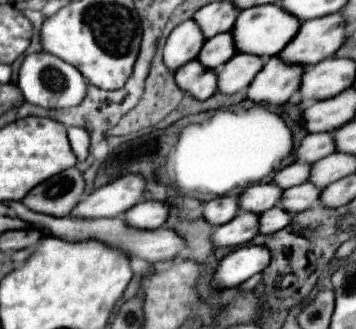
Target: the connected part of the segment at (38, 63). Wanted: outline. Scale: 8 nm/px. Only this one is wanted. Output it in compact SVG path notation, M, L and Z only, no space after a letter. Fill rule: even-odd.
M37 52L37 54L25 56L25 60L19 68L19 90L21 90L23 98L27 102L43 106L43 108L77 106L85 96L85 88L87 88L87 82L75 66L71 66L71 64L63 62L61 58L51 56L47 52Z

